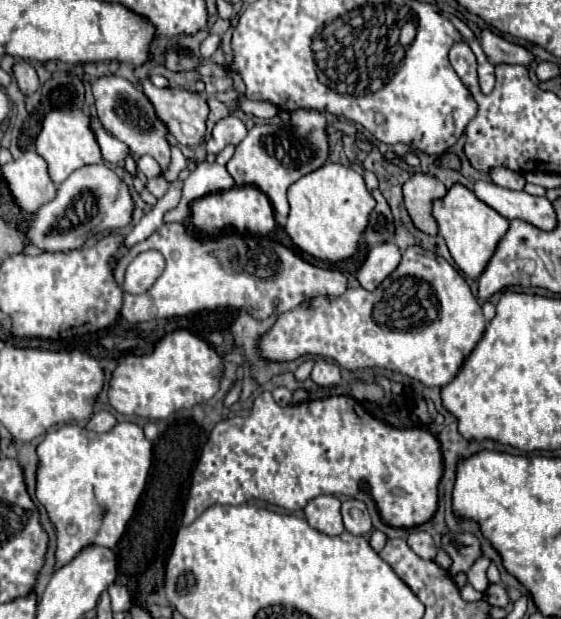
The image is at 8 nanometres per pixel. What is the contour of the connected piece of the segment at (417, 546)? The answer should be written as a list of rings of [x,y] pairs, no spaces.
[[[411,532],[407,538],[407,544],[415,554],[419,554],[423,560],[435,560],[437,556],[437,544],[427,532]]]

